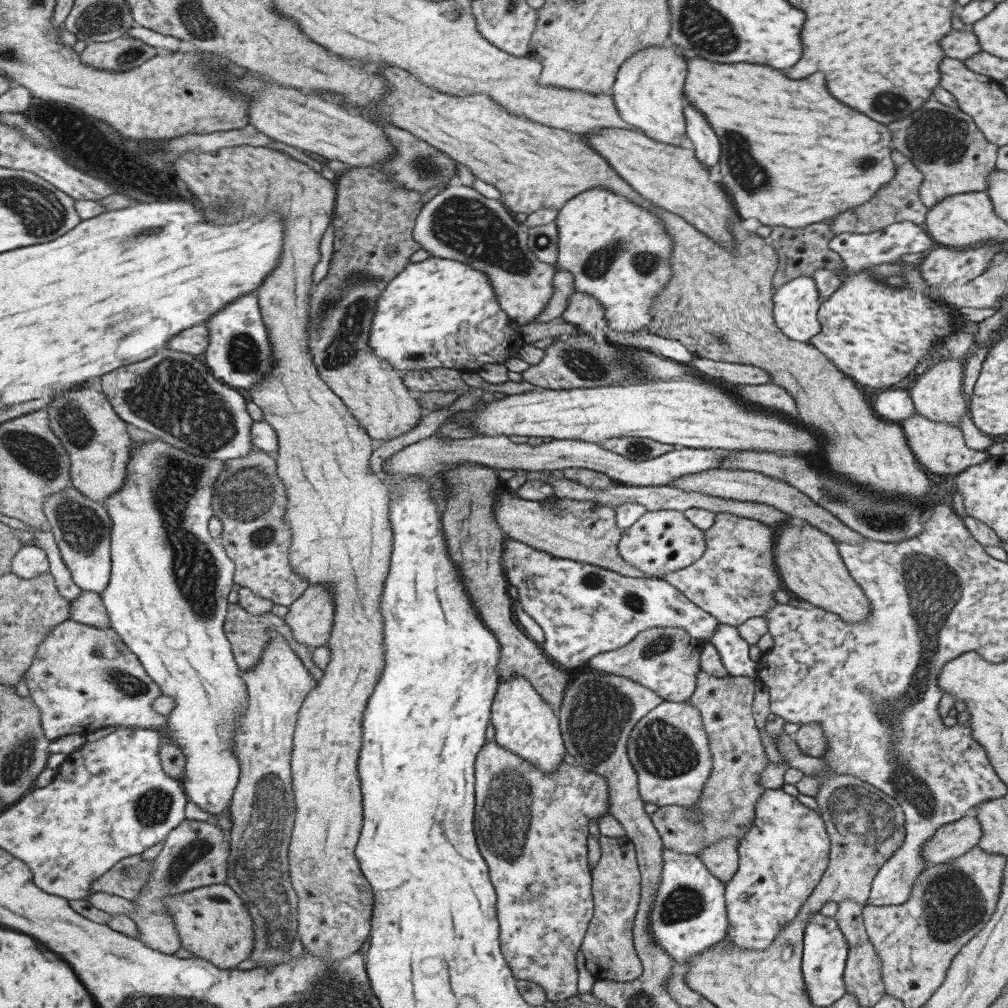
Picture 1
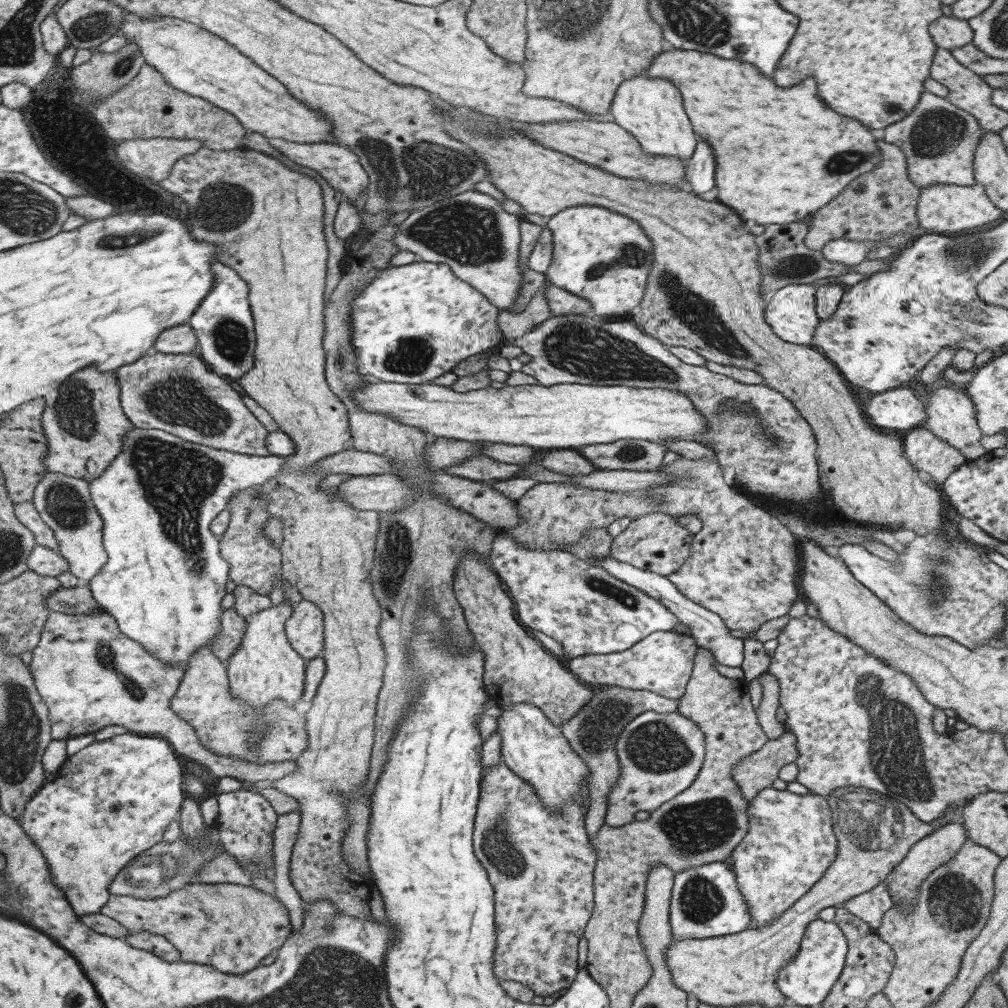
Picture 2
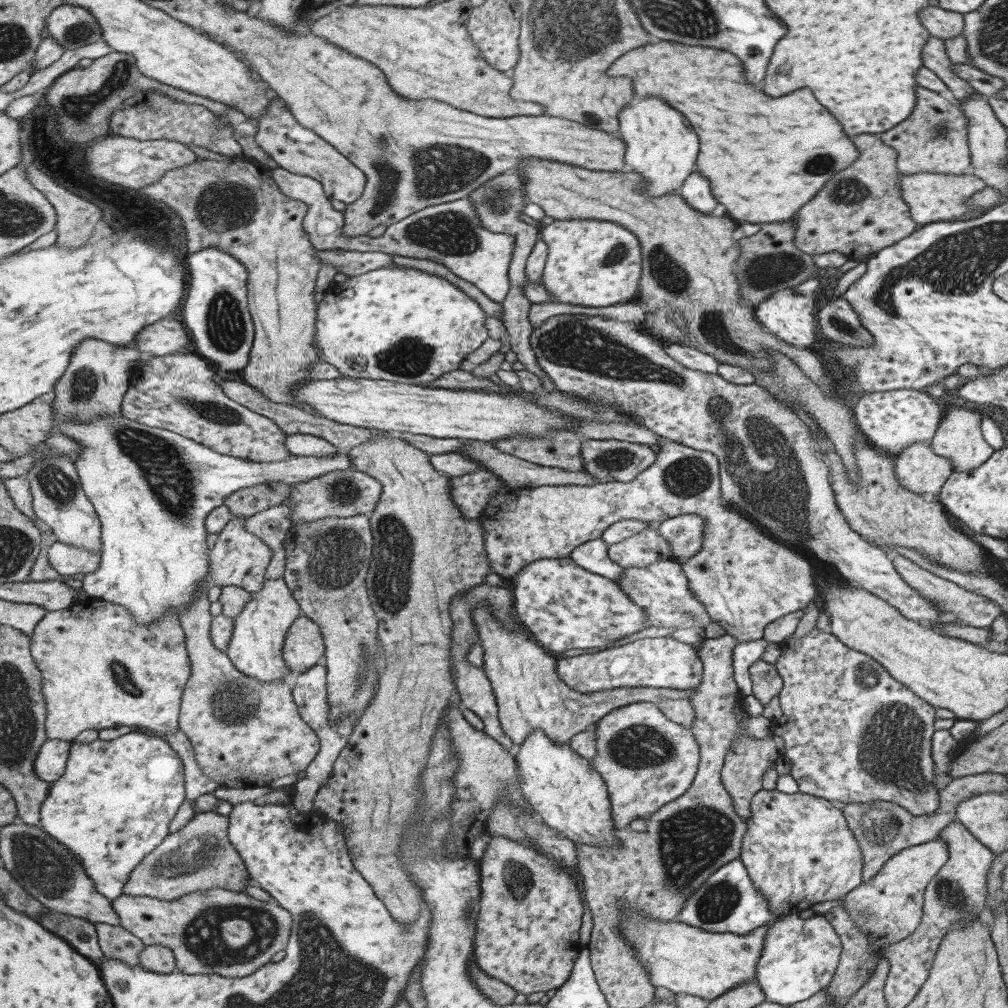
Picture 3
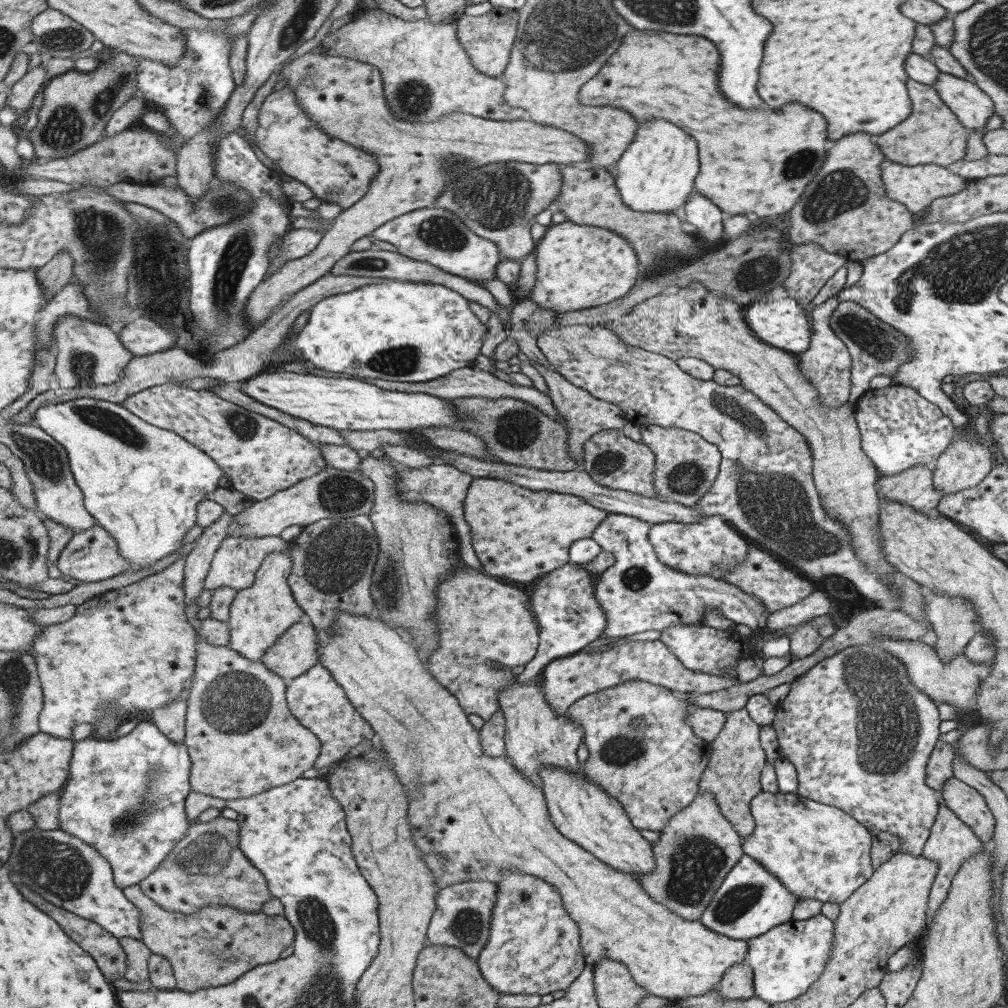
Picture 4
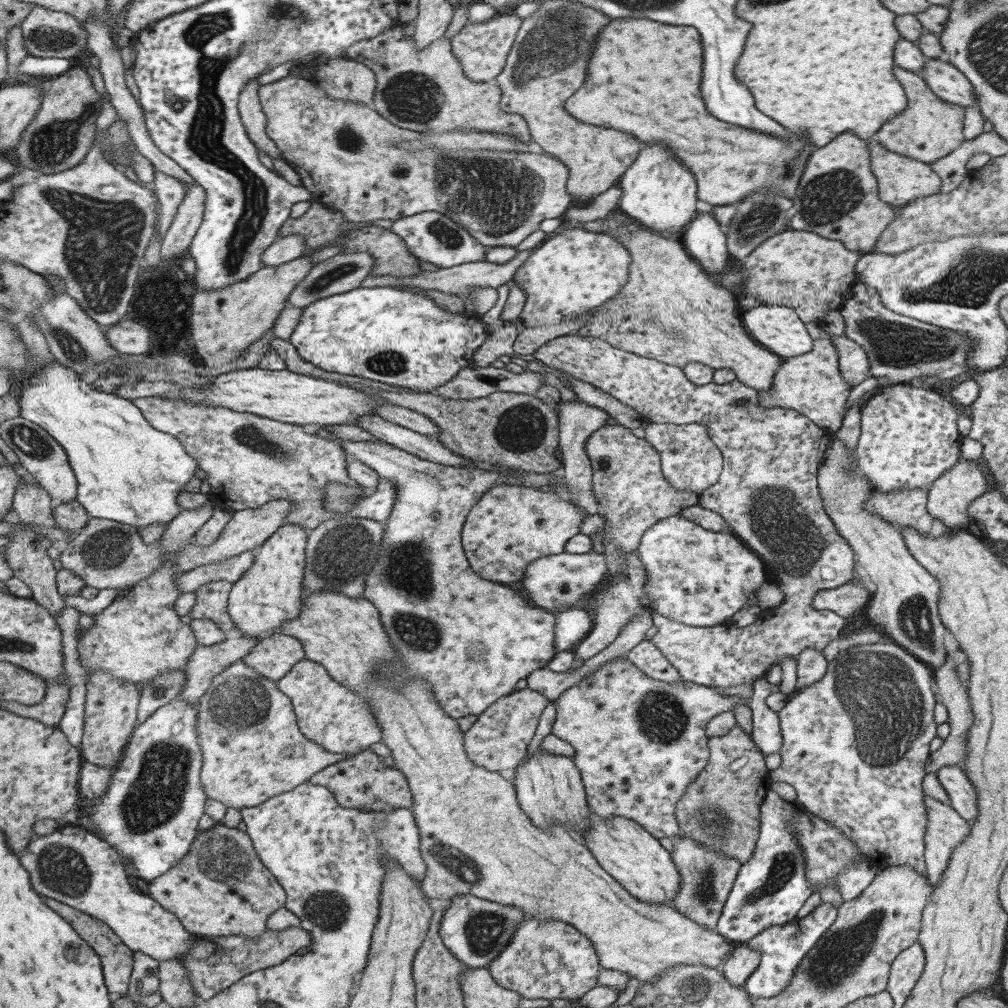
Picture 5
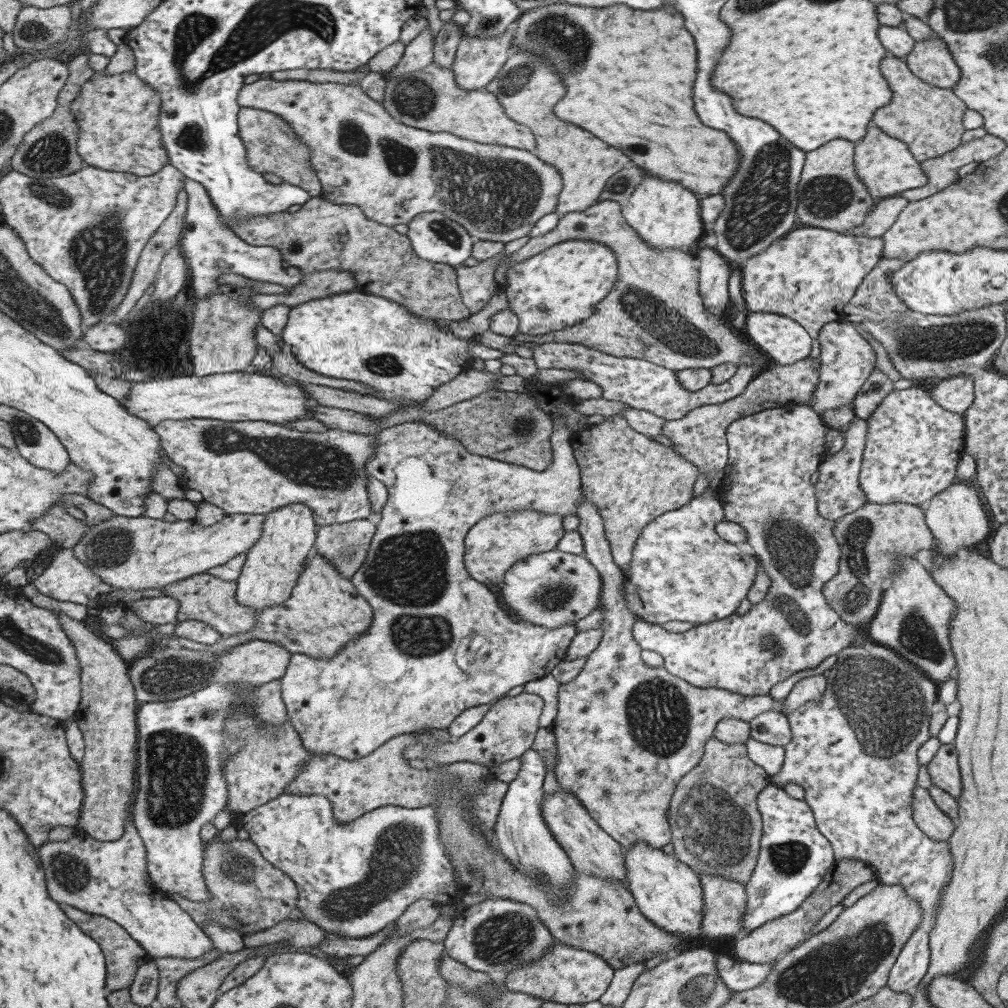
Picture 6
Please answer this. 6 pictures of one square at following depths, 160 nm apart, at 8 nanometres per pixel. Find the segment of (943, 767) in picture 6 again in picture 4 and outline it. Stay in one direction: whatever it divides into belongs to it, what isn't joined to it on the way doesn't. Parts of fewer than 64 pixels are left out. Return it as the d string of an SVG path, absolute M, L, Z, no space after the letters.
M953 776L944 782L940 793L943 804L962 820L983 844L987 844L994 833L995 819L983 796Z

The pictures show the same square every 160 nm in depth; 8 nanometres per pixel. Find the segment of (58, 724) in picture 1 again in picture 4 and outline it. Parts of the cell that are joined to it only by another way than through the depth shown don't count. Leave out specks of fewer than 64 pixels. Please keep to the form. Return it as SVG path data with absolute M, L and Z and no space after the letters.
M178 559L160 572L85 601L78 606L75 618L46 627L34 644L44 686L44 709L40 714L42 732L72 739L76 724L93 725L113 709L127 719L133 716L151 719L157 708L164 708L179 697L191 680L196 659L196 630L185 616L183 577L183 559Z

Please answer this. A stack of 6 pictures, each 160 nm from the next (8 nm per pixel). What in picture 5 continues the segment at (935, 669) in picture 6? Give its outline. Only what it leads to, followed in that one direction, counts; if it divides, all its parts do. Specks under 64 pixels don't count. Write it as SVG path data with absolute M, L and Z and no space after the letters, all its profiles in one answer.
M834 431L828 433L830 433L830 439L821 456L821 463L816 473L817 490L819 490L819 498L821 498L828 520L837 530L837 534L843 537L852 548L854 560L861 566L860 570L865 572L868 580L875 584L875 592L871 594L867 605L867 620L869 624L878 626L891 642L901 647L907 654L912 655L930 669L939 668L944 664L946 657L943 645L945 627L938 617L939 583L909 554L896 526L883 521L874 512L864 509L864 503L870 498L873 489L867 478L861 475L861 472L857 472L855 449L846 448L840 439L834 436Z

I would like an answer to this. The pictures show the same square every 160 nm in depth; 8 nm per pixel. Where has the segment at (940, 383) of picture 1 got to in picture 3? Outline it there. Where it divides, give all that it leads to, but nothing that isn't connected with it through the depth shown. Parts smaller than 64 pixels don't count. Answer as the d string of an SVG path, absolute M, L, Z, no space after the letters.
M947 406L943 409L942 421L931 437L929 447L935 455L949 459L953 471L961 472L977 469L994 451L994 448L983 440L980 433L980 414L977 411L970 411L967 406Z

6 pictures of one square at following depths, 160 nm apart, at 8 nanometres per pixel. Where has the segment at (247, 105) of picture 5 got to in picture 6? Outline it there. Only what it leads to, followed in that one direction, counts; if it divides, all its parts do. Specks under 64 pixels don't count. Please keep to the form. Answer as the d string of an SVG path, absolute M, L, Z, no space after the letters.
M240 108L236 115L238 135L245 147L246 161L256 172L271 172L281 178L283 184L289 183L306 190L310 197L319 197L321 187L312 166L308 161L310 150L300 143L286 124L275 114L265 113L253 108Z

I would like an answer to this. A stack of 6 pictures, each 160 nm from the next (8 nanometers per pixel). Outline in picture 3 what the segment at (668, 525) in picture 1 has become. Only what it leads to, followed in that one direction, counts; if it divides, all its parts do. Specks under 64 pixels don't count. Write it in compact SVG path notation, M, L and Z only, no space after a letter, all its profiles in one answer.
M656 525L644 526L643 531L621 542L608 545L611 562L624 568L642 567L656 560L673 561L668 542L657 535Z

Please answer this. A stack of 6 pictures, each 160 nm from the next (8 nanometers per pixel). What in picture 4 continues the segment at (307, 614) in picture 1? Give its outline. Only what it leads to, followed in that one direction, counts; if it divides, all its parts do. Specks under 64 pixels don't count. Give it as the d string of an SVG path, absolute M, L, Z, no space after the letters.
M297 622L264 650L260 661L267 670L288 681L318 663L316 648L319 645L313 626Z

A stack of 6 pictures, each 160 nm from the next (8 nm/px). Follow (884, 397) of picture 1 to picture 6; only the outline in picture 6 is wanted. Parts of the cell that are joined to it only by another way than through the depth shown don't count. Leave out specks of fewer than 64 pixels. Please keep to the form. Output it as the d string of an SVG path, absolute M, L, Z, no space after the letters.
M914 386L902 390L892 389L865 421L866 433L858 482L866 503L905 503L924 507L935 494L953 483L957 461L964 453L963 416L939 406L928 395L928 391Z

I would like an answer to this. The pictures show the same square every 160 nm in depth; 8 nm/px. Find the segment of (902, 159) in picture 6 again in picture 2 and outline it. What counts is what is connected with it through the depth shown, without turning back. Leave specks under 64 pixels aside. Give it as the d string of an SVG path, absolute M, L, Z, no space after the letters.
M973 183L971 186L929 185L919 189L916 219L920 228L927 233L960 235L985 228L1005 216L1003 211L988 199L979 183Z

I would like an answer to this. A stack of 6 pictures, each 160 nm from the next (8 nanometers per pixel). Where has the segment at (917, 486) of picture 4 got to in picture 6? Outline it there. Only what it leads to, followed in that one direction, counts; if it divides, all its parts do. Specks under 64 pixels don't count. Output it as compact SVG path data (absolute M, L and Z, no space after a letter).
M865 503L835 521L833 537L840 546L838 569L832 579L824 582L820 593L843 622L856 627L869 623L879 606L883 593L881 584L892 576L898 566L898 556L914 556L918 550L932 546L922 508L905 503Z

